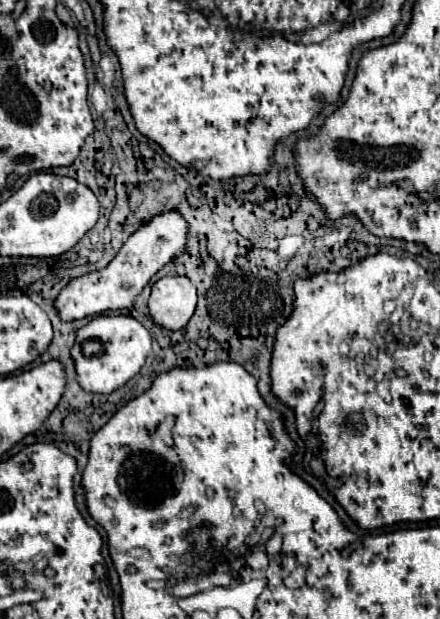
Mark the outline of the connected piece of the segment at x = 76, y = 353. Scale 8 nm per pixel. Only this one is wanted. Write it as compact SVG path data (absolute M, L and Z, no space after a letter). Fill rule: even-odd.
M101 315L91 319L85 327L77 331L71 357L75 361L77 381L85 391L91 393L113 393L129 379L133 379L143 367L147 355L151 353L151 335L149 331L129 315Z

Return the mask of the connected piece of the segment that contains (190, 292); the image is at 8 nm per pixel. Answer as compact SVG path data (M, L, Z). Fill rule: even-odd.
M163 277L151 287L149 313L153 321L169 331L183 329L195 313L197 293L187 277Z

